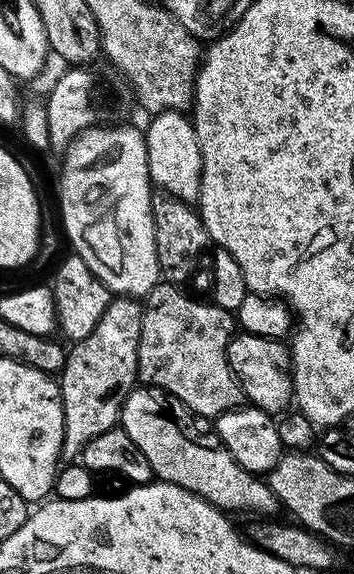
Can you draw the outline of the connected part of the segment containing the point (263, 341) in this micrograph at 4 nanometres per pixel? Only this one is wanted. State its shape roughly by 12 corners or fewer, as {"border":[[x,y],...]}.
{"border":[[236,333],[232,375],[254,407],[292,405],[290,351],[280,339]]}

